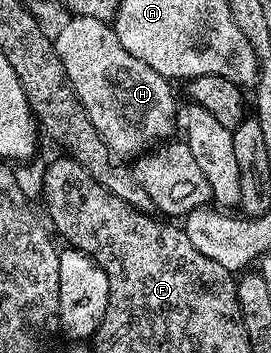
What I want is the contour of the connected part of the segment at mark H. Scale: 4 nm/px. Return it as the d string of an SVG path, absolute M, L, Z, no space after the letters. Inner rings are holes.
M81 16L67 17L67 22L53 35L52 41L60 60L66 69L66 79L72 84L76 96L80 96L80 104L88 112L92 124L96 124L96 132L108 144L115 155L134 154L142 156L151 149L154 138L170 138L174 134L174 126L180 122L180 106L174 99L171 79L154 71L144 62L124 48L117 35L115 27L103 24L99 18L83 18Z

